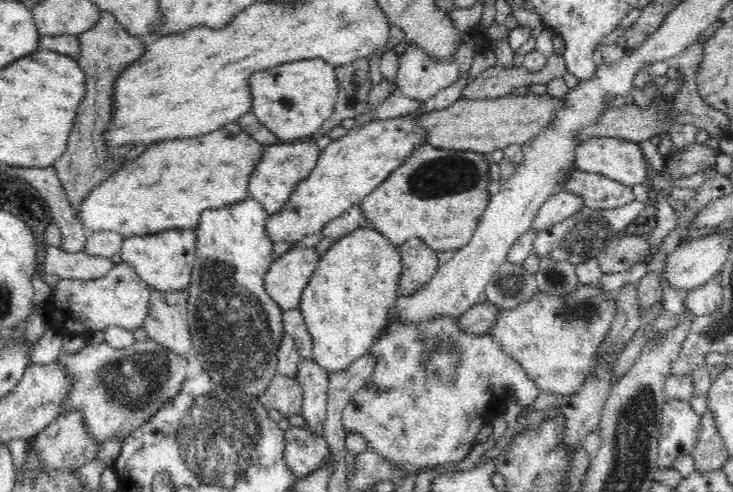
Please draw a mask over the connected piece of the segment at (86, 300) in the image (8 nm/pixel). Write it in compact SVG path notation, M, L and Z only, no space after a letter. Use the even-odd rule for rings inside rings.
M126 262L114 264L112 270L96 280L60 279L52 292L48 304L64 311L64 328L82 334L84 331L103 331L108 326L120 326L133 331L143 326L148 314L151 287L136 273L134 267Z

